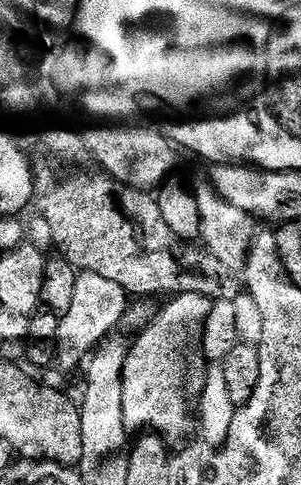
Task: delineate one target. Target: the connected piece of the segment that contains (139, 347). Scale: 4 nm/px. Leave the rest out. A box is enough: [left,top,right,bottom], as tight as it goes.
[122,294,211,444]

